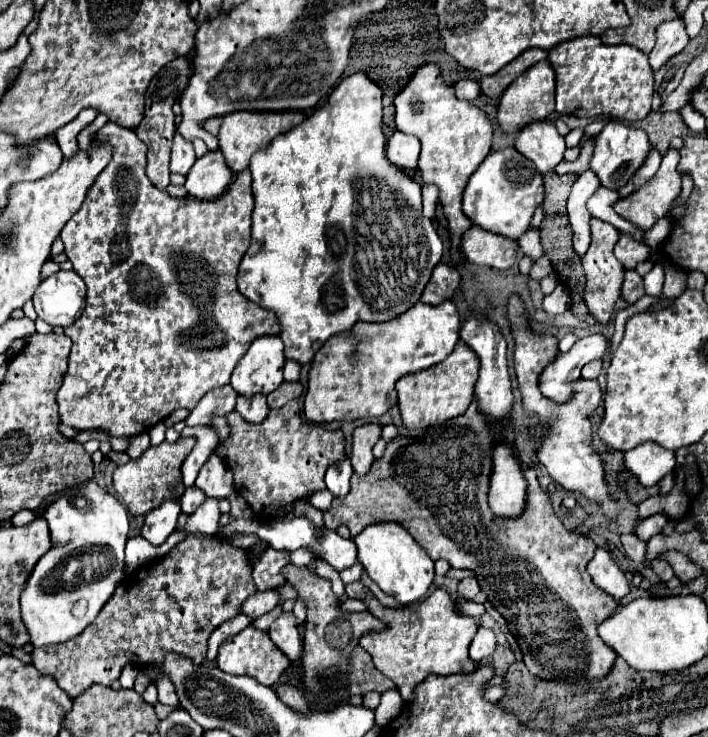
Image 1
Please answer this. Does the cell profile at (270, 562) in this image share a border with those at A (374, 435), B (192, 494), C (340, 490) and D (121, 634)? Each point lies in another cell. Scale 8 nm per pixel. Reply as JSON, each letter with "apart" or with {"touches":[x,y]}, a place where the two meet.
{"A":"apart","B":"apart","C":"apart","D":{"touches":[252,576]}}

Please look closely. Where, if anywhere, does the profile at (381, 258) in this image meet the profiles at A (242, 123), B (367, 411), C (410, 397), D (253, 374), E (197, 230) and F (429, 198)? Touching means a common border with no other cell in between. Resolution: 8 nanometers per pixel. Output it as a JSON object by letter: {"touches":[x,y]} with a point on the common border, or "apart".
{"A":{"touches":[273,140]},"B":{"touches":[364,322]},"C":"apart","D":{"touches":[283,346]},"E":{"touches":[244,254]},"F":{"touches":[421,205]}}

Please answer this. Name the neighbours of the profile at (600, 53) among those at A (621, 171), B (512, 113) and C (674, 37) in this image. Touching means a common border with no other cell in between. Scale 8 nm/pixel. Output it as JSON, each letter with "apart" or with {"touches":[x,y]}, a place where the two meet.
{"A":{"touches":[620,120]},"B":{"touches":[555,82]},"C":{"touches":[649,64]}}

